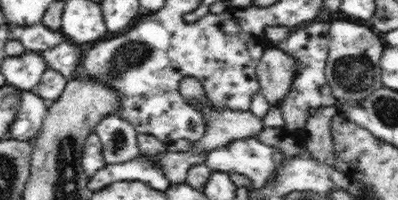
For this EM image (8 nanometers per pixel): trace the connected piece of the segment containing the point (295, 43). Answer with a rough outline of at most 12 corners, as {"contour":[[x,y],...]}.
{"contour":[[329,20],[300,25],[275,43],[297,61],[278,107],[288,132],[307,111],[333,106],[326,78]]}

